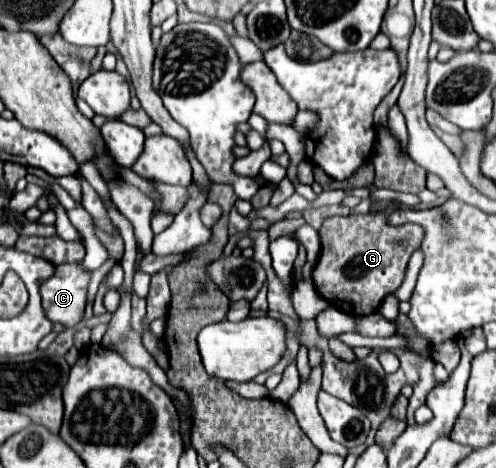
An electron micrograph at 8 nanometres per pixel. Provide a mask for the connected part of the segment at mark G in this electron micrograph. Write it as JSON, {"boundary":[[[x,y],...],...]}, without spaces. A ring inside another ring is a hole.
{"boundary":[[[385,212],[333,216],[323,222],[319,234],[321,256],[313,270],[313,284],[331,306],[353,316],[373,314],[383,298],[403,284],[409,258],[423,238],[417,224],[389,226]]]}

